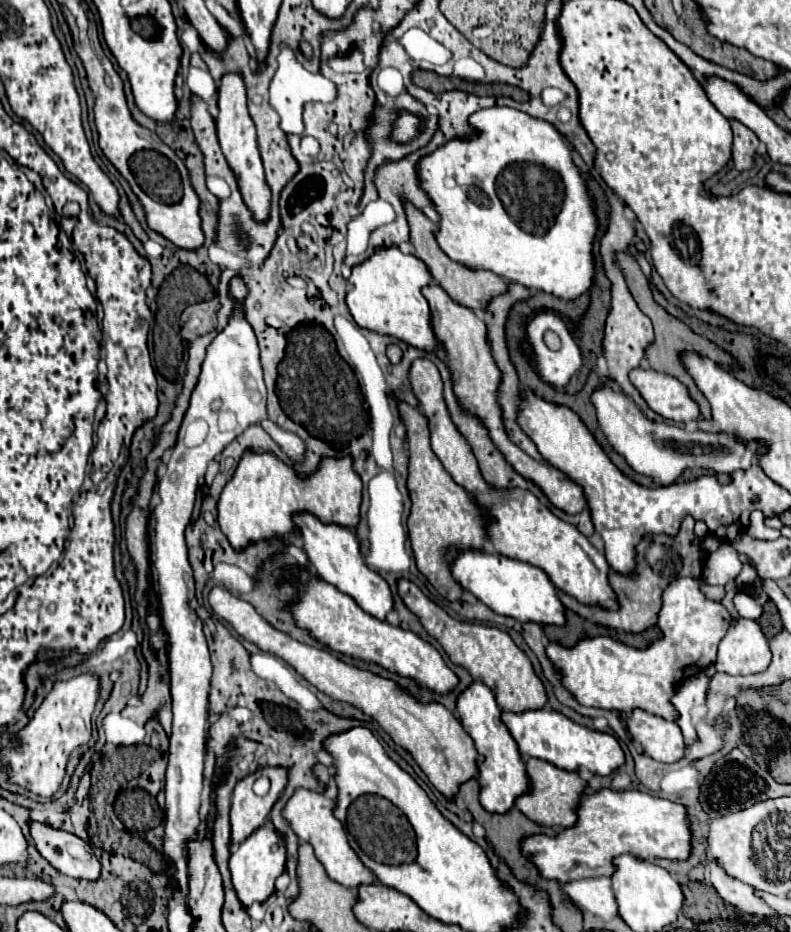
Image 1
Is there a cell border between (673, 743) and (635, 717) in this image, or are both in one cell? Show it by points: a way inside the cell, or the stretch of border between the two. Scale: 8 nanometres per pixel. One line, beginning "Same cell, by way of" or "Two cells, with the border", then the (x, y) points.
Same cell, by way of (656, 725)

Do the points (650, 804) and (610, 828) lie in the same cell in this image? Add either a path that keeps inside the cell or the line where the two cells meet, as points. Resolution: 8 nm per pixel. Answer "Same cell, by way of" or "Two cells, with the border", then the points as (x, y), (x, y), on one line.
Same cell, by way of (631, 819)

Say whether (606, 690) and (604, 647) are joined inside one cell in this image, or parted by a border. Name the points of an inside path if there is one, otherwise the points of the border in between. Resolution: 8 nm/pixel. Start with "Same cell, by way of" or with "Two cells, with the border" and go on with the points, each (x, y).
Same cell, by way of (598, 669)

